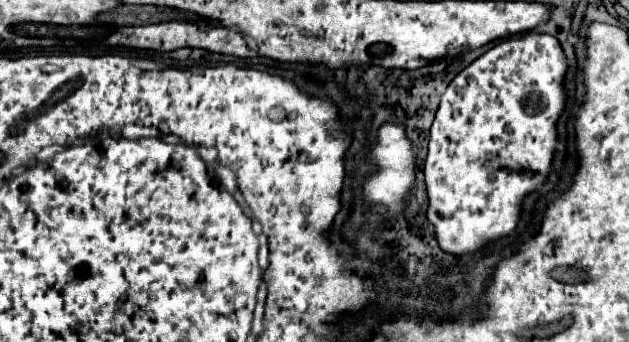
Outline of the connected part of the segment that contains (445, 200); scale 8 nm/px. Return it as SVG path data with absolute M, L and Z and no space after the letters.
M525 34L519 38L511 38L505 40L497 46L493 46L491 50L487 50L483 56L479 56L473 64L469 64L465 70L461 70L447 86L445 94L441 96L441 104L435 116L435 122L431 126L431 134L429 134L429 152L427 152L427 160L425 160L425 184L427 184L427 196L429 196L429 208L427 208L427 220L429 224L435 228L435 238L437 244L443 252L447 254L473 254L473 252L481 252L487 246L491 246L495 240L509 236L519 220L521 220L521 210L523 210L523 202L529 194L537 192L543 184L547 184L549 174L553 170L553 158L557 152L557 120L565 110L567 104L567 90L565 90L565 74L569 70L569 62L567 56L559 44L557 38L549 36L549 34Z

